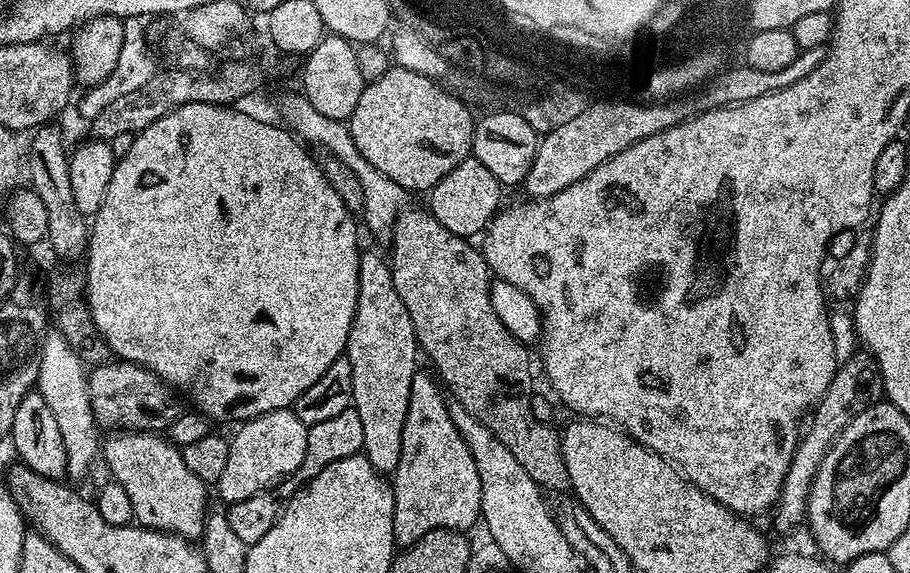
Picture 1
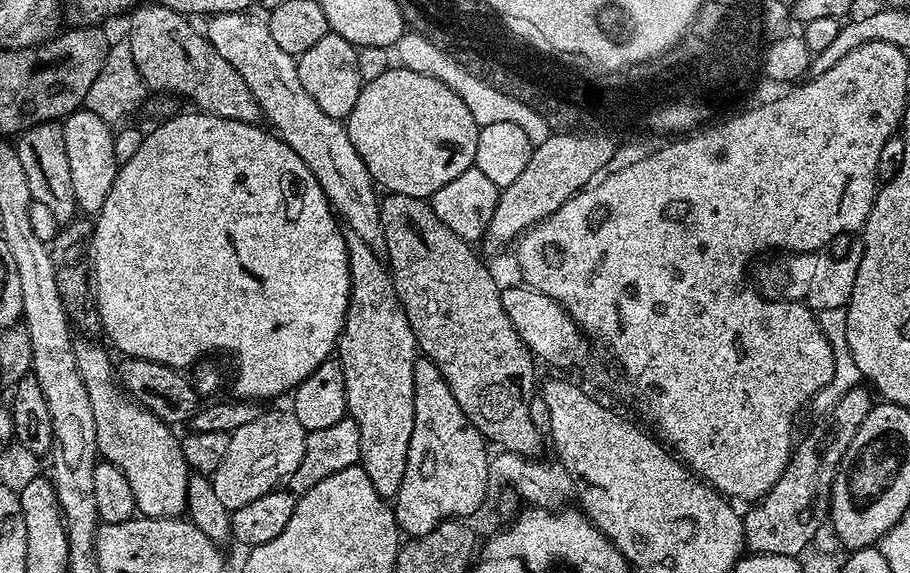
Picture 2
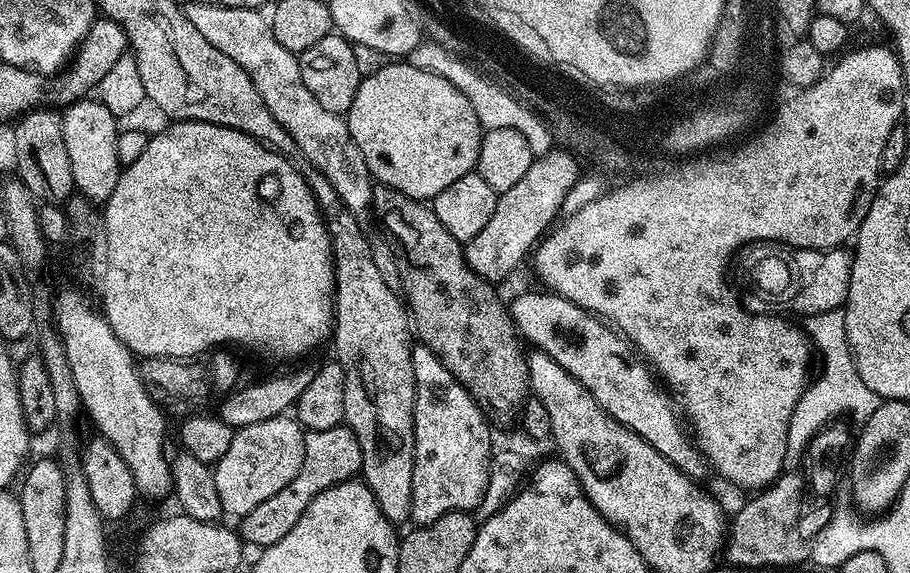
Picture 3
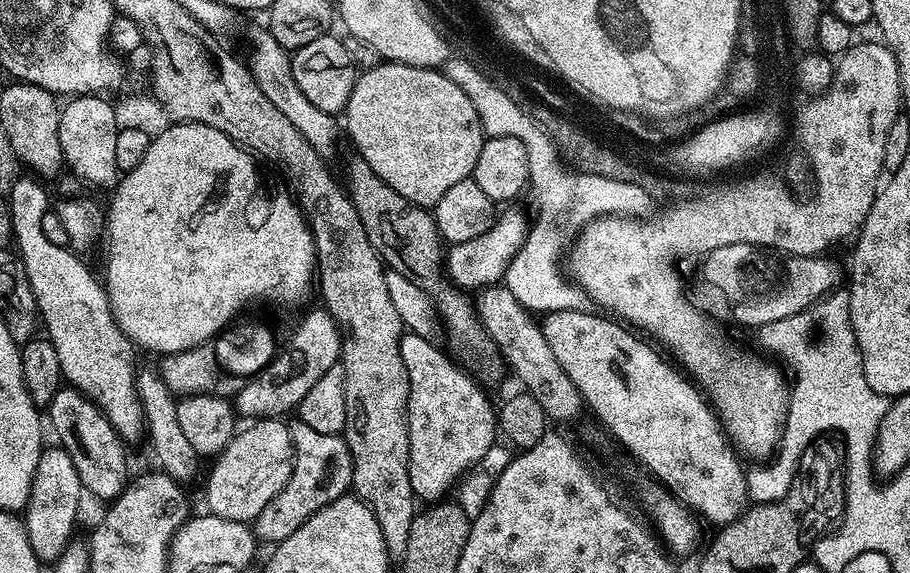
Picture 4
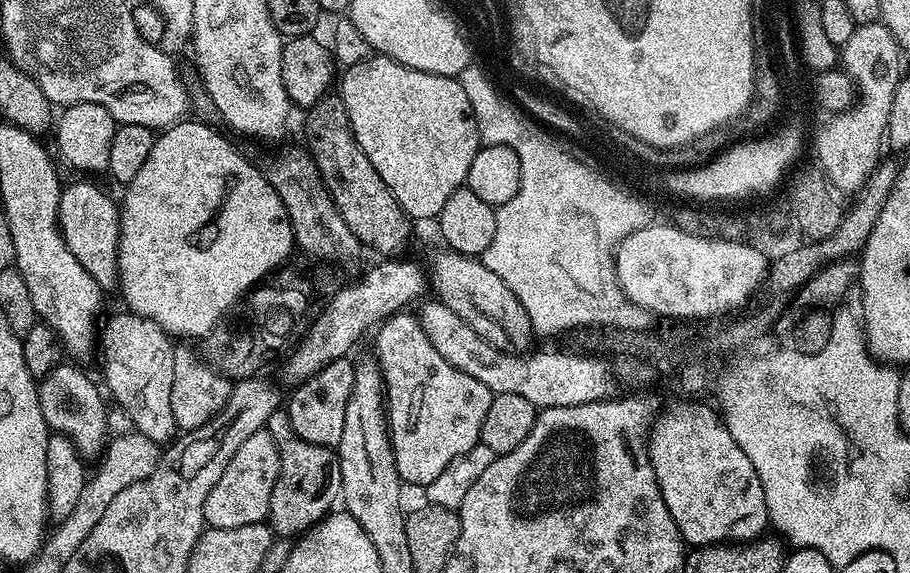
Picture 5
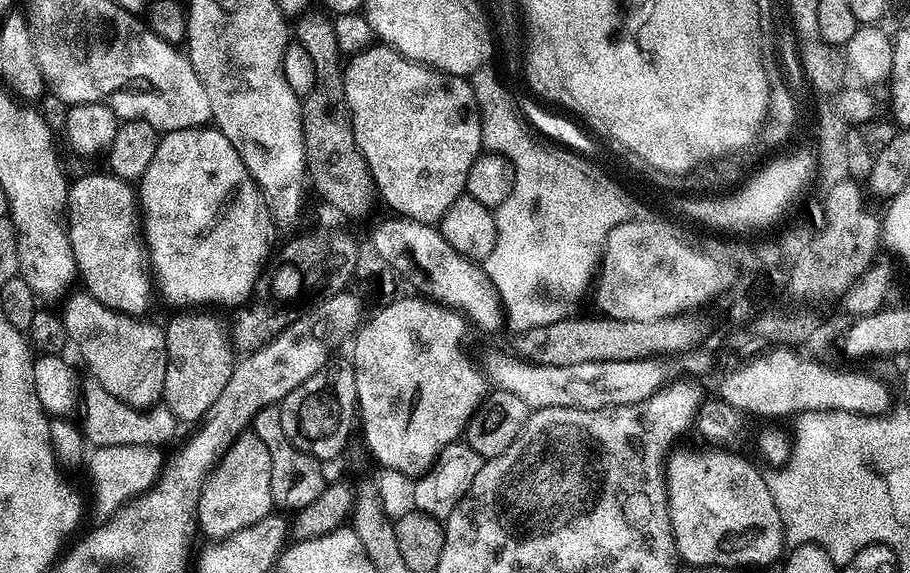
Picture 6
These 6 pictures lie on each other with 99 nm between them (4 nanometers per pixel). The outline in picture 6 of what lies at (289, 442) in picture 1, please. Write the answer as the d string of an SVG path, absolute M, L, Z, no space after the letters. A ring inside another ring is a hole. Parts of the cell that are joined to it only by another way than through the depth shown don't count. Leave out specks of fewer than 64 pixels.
M251 430L243 432L230 447L223 449L220 458L221 460L218 460L207 483L204 484L196 511L199 531L203 535L205 532L212 540L221 540L223 536L234 534L246 526L254 526L254 522L266 518L274 508L272 491L270 490L270 474L272 473L270 450L266 450L266 442L262 442L262 438L258 438L256 433Z

